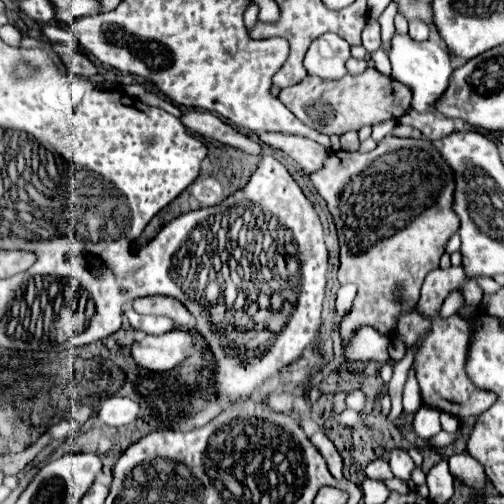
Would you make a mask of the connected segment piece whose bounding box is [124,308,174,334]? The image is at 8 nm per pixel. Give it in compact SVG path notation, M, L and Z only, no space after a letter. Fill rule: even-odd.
M128 308L124 314L126 314L128 322L132 324L132 328L144 330L146 334L164 334L174 328L174 322L166 316L142 316L142 314L134 312L132 308Z

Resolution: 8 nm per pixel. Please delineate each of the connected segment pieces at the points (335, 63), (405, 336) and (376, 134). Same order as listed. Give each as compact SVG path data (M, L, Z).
M336 34L318 36L304 58L304 66L308 74L316 74L320 78L338 80L346 74L346 60L350 58L350 46Z
M408 312L406 316L400 316L398 320L398 338L406 344L412 346L420 336L424 336L424 342L420 350L416 352L414 358L414 368L416 368L416 378L420 384L420 396L422 404L436 408L440 412L452 414L456 418L468 418L468 416L478 416L478 412L484 412L490 408L496 400L497 395L490 391L478 390L472 386L464 372L464 362L466 362L466 352L468 352L468 338L472 336L472 320L464 320L456 314L450 318L442 320L440 316L434 318L424 318L416 312Z
M394 120L385 121L384 124L376 124L376 126L372 126L372 138L374 138L376 142L380 142L386 134L392 132L395 126L396 122Z

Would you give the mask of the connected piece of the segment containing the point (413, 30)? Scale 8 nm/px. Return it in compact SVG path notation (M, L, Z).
M410 20L410 36L414 40L428 40L430 38L430 28L422 20Z

